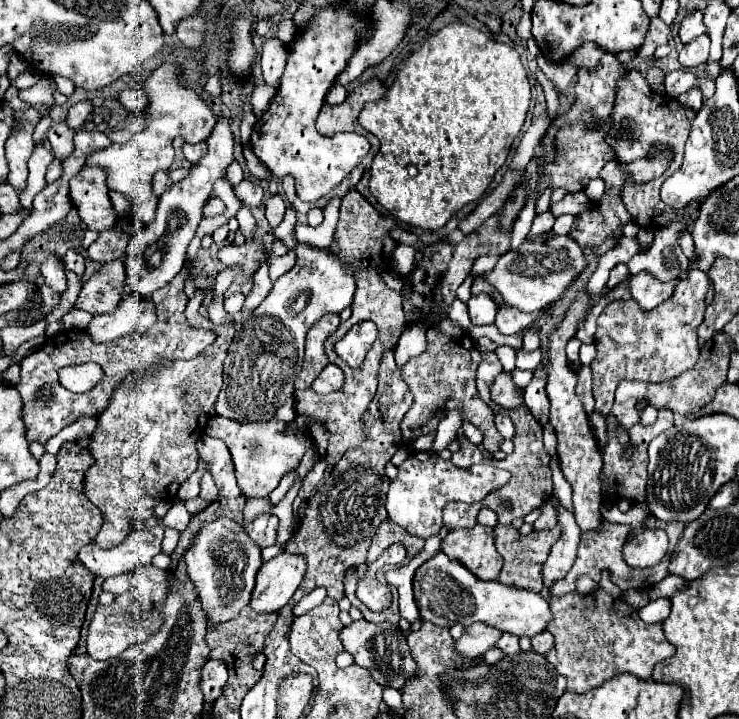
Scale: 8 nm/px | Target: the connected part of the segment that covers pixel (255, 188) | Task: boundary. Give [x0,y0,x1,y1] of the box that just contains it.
[235,180,263,208]

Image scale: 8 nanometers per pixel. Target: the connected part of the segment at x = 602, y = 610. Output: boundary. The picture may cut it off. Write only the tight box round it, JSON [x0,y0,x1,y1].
[545,588,675,694]

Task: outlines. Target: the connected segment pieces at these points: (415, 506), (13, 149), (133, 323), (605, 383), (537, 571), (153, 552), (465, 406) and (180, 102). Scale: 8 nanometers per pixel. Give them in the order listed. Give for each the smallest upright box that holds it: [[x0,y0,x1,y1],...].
[[385,452,510,538],[5,106,41,192],[87,292,155,342],[591,268,707,418],[493,524,561,592],[79,526,163,578],[399,320,501,452],[85,64,217,224]]

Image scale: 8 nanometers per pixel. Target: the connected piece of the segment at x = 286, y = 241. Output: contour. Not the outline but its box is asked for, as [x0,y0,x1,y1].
[273,212,297,250]

